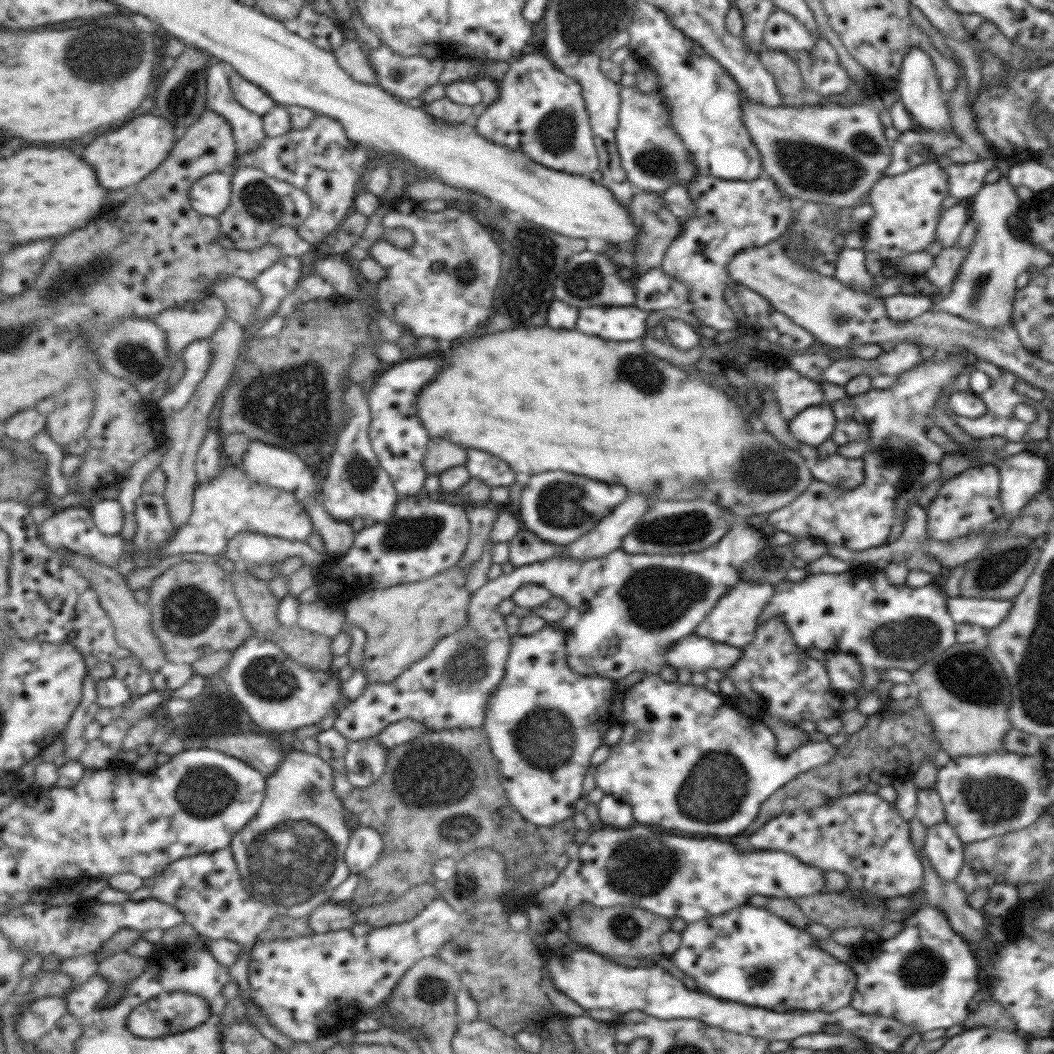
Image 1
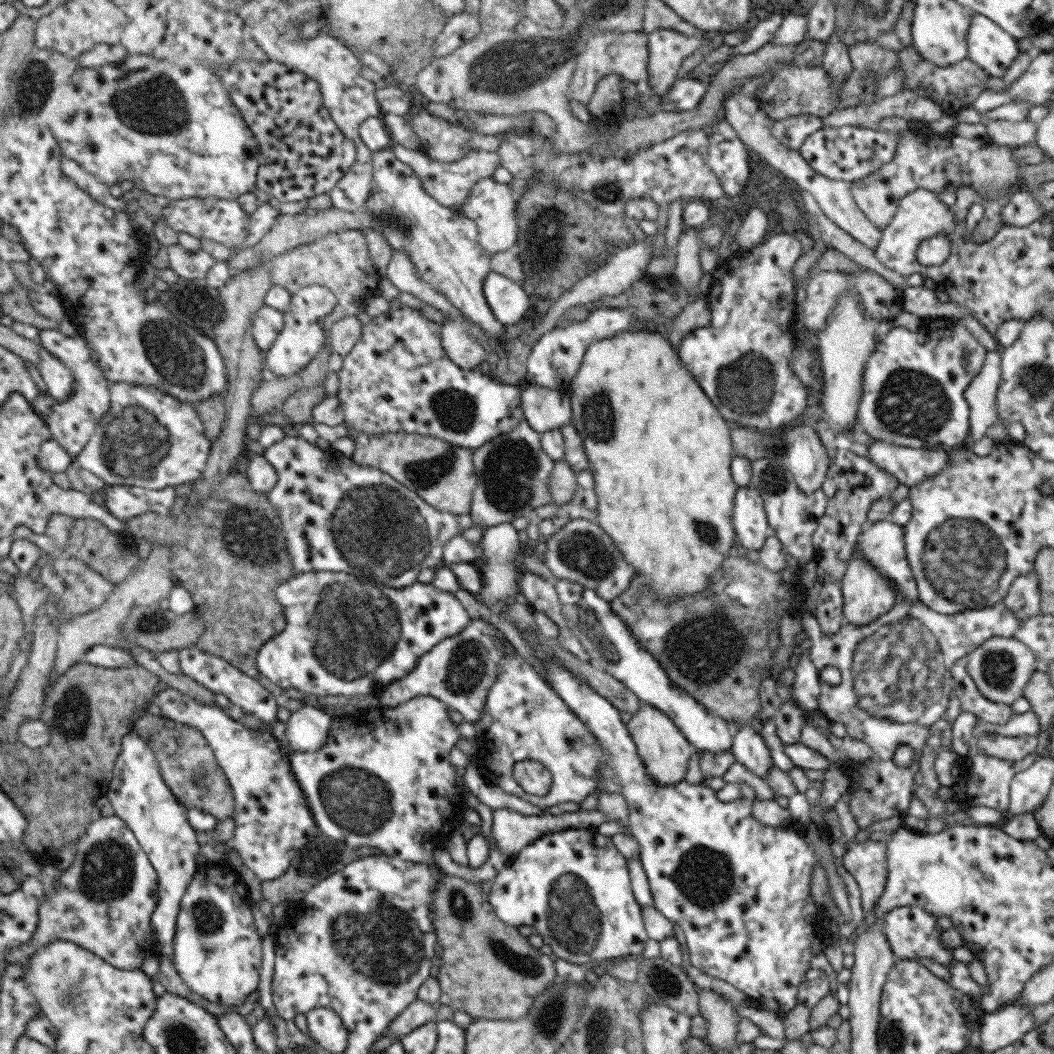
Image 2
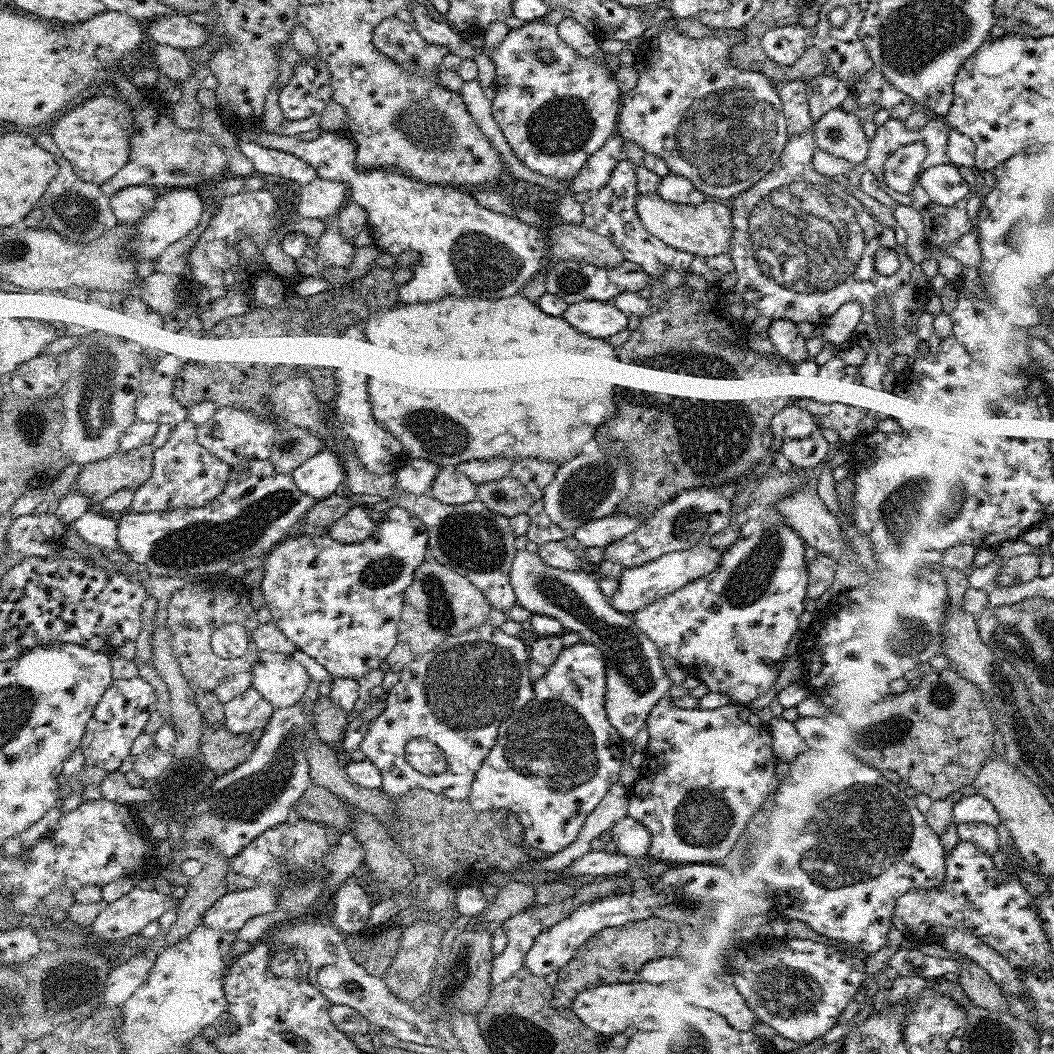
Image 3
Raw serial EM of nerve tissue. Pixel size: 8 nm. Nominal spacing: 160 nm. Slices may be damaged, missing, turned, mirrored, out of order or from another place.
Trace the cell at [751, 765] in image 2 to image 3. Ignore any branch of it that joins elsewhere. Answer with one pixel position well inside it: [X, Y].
[792, 422]

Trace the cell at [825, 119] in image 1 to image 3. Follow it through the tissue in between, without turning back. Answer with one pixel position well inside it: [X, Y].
[839, 134]

